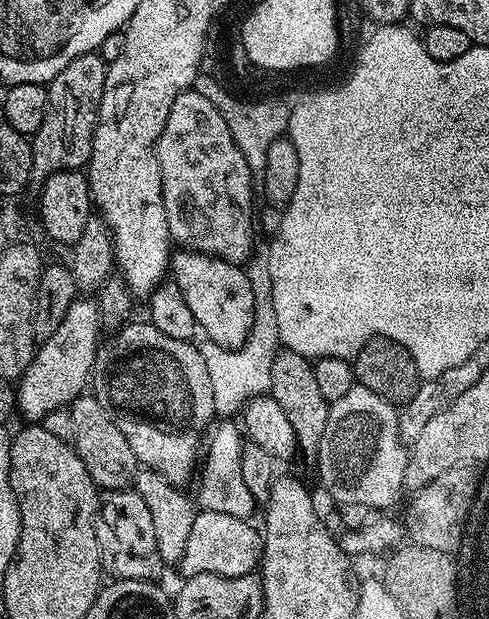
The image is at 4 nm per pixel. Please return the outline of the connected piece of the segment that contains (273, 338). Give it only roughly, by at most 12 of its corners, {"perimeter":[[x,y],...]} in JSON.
{"perimeter":[[266,244],[245,268],[254,299],[245,343],[196,342],[216,412],[270,390],[281,348]]}

